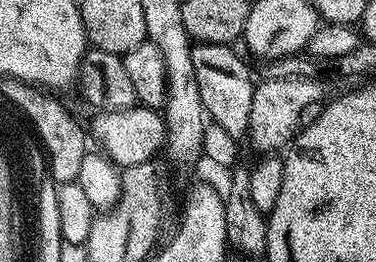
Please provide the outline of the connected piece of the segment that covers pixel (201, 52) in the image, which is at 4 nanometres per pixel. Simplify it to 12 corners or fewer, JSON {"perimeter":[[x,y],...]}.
{"perimeter":[[197,44],[195,84],[208,121],[248,139],[257,91],[232,45]]}

